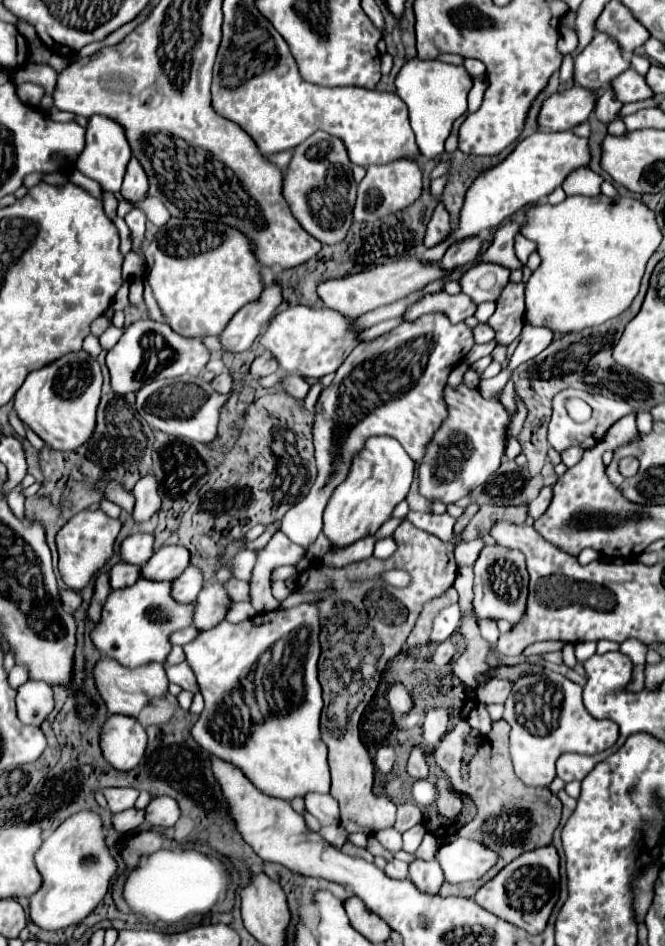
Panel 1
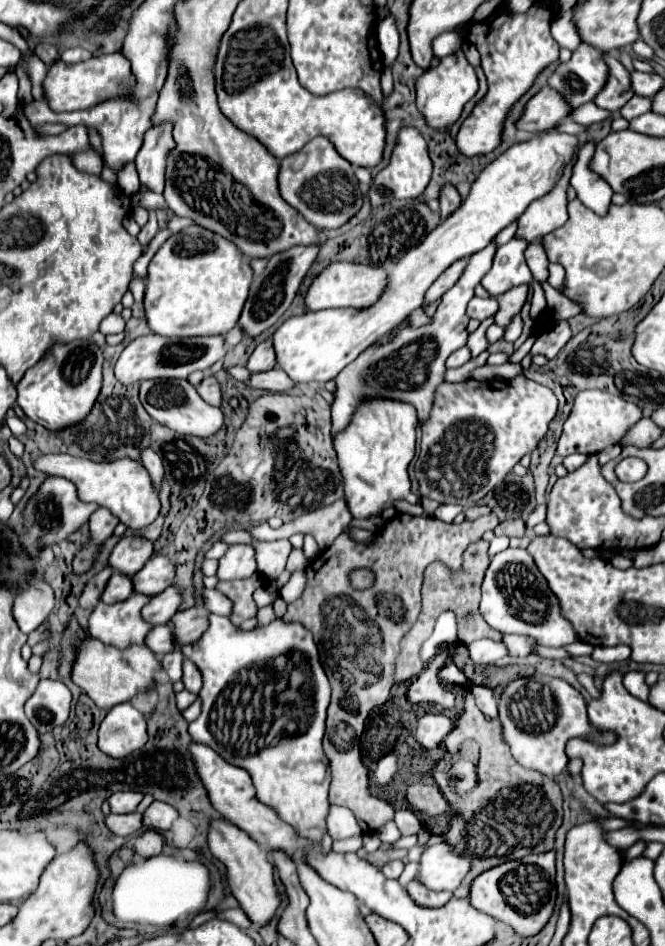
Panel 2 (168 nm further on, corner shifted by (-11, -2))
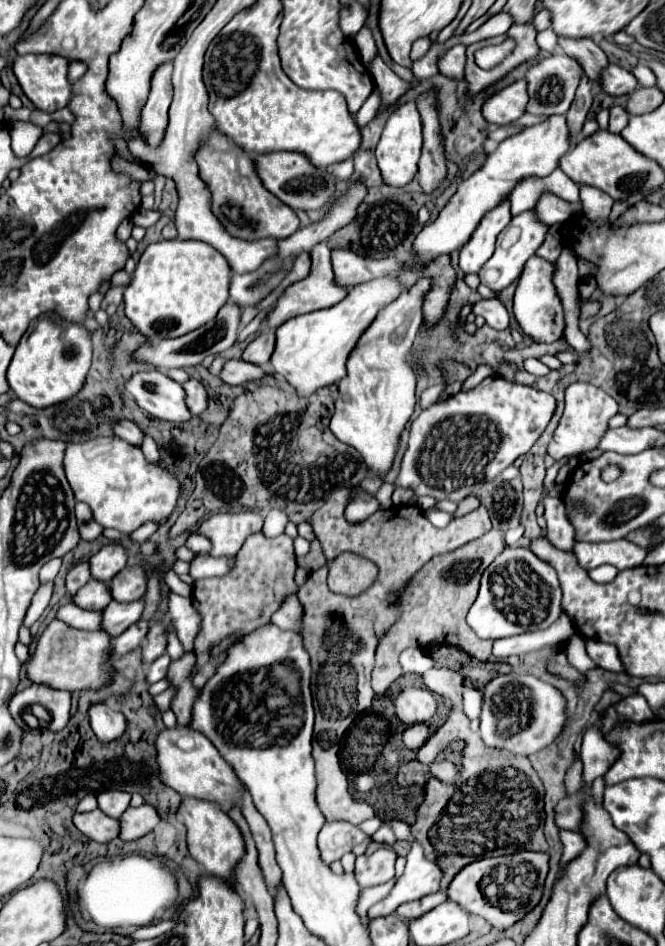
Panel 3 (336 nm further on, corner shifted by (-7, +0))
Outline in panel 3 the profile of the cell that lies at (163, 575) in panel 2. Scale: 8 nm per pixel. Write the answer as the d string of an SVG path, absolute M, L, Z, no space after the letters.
M140 565L134 567L126 567L122 569L110 583L110 591L114 601L120 603L130 603L140 599L146 593L146 585L148 585L148 577L146 571Z

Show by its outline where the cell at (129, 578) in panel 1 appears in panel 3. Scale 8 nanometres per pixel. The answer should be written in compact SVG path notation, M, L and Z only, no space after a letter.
M92 579L90 583L86 583L74 597L72 601L82 607L82 609L90 609L90 611L102 611L110 601L112 601L112 593L108 589L106 583Z

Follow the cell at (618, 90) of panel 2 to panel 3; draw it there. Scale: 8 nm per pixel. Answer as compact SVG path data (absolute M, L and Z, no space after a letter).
M562 37L560 47L564 53L578 59L586 77L594 83L596 89L600 89L602 71L608 67L606 53L592 39L566 39L566 37Z

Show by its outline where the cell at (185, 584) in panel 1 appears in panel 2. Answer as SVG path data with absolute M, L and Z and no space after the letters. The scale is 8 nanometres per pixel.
M168 587L166 591L154 595L146 607L142 607L142 619L152 625L166 625L172 615L178 611L180 605L180 591L178 587Z

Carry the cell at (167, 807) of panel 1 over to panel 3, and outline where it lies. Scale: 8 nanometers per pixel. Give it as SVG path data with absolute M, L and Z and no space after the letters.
M148 803L126 809L126 813L122 813L120 819L122 819L120 839L126 839L126 841L140 839L142 835L150 833L160 823L160 815L158 815L156 807L152 807Z

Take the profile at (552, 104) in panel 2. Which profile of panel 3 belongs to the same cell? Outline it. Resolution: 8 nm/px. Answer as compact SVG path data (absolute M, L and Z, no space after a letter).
M520 79L510 87L494 93L484 103L482 113L494 125L510 125L526 113L526 105L528 105L528 83Z

